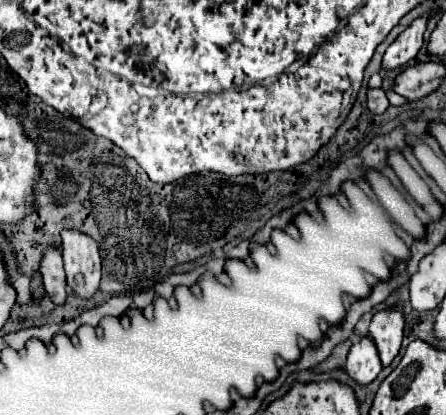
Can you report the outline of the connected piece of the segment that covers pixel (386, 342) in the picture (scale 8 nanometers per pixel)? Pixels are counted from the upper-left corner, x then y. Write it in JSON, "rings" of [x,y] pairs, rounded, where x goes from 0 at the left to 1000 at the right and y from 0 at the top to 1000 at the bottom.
{"rings":[[[895,747],[845,752],[832,771],[827,814],[845,834],[859,887],[868,887],[881,872],[881,863],[895,853],[904,819],[904,786],[908,786],[908,766]]]}

